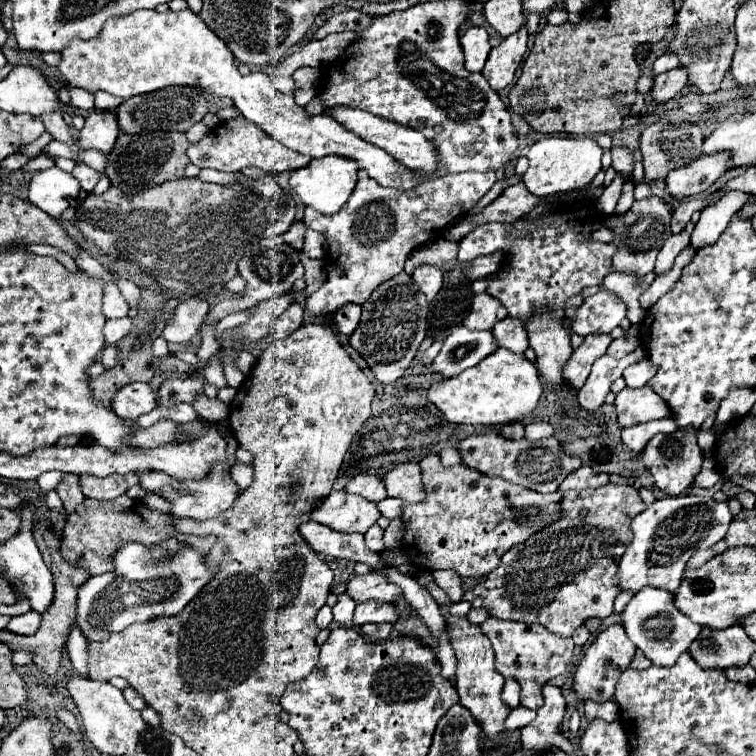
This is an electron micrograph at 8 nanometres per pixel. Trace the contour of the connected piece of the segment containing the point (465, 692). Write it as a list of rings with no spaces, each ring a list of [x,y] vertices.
[[[441,609],[445,615],[445,631],[449,631],[449,641],[453,643],[453,651],[457,655],[457,675],[455,675],[455,687],[461,697],[461,705],[471,711],[471,715],[481,725],[483,733],[489,735],[489,739],[497,739],[501,731],[505,731],[505,719],[509,715],[509,707],[501,701],[501,689],[503,689],[503,675],[495,671],[495,653],[493,647],[483,635],[479,625],[473,625],[467,621],[467,617],[455,617],[447,609]]]

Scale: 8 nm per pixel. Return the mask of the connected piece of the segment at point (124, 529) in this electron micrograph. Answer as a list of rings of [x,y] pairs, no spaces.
[[[121,495],[113,501],[85,499],[73,515],[65,517],[61,555],[69,563],[77,563],[79,567],[85,567],[91,575],[101,575],[105,571],[113,571],[111,557],[117,553],[117,547],[121,547],[121,543],[135,541],[135,543],[143,543],[145,547],[155,547],[161,545],[165,539],[177,539],[179,543],[191,545],[201,555],[207,555],[215,543],[213,535],[199,537],[199,535],[179,533],[167,513],[147,507],[141,499],[131,499],[127,495]]]

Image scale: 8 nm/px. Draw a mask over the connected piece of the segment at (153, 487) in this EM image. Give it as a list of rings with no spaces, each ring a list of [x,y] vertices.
[[[157,471],[139,473],[139,479],[141,479],[141,487],[145,487],[149,493],[155,493],[155,495],[161,495],[161,487],[165,487],[165,485],[177,487],[177,483],[179,483],[177,479],[163,475],[163,473],[157,473]]]

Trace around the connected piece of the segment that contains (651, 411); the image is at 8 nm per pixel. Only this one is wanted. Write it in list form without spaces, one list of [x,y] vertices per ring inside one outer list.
[[[649,387],[629,389],[617,393],[615,407],[619,413],[619,425],[621,427],[633,427],[637,423],[653,421],[653,419],[665,419],[671,415],[667,403]]]

